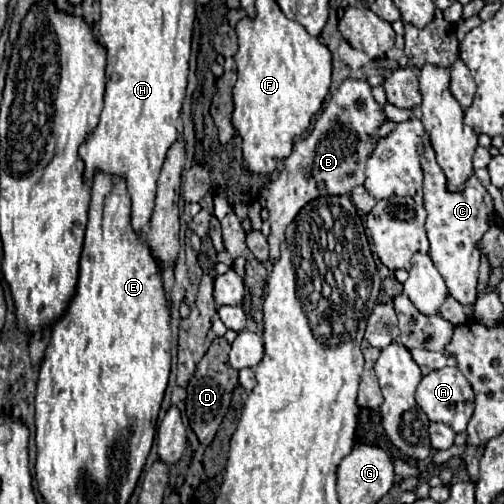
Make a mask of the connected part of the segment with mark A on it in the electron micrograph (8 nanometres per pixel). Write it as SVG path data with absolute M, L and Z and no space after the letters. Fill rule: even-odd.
M441 368L423 376L423 380L417 386L415 400L431 422L449 424L455 432L465 432L467 422L473 414L473 390L467 378L457 368Z

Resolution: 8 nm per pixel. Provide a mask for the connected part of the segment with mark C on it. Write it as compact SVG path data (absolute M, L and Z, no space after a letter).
M431 144L423 146L421 168L425 174L423 200L425 200L425 210L427 210L425 228L431 242L431 248L429 248L431 260L437 266L443 280L447 282L449 294L461 304L473 304L477 300L477 276L479 276L479 248L477 246L485 230L489 230L491 226L489 216L495 212L493 198L475 174L469 176L463 190L449 190L447 178L443 176L435 160L435 152Z

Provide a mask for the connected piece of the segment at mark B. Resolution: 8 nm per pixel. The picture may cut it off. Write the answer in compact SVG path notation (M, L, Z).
M343 80L339 90L325 102L323 110L319 110L309 136L293 144L293 152L285 158L285 168L261 190L259 202L269 210L271 224L271 234L267 238L271 250L269 262L279 258L279 244L285 238L285 228L307 202L319 196L343 196L355 186L363 186L365 162L379 142L377 130L385 120L383 106L375 102L367 80Z

